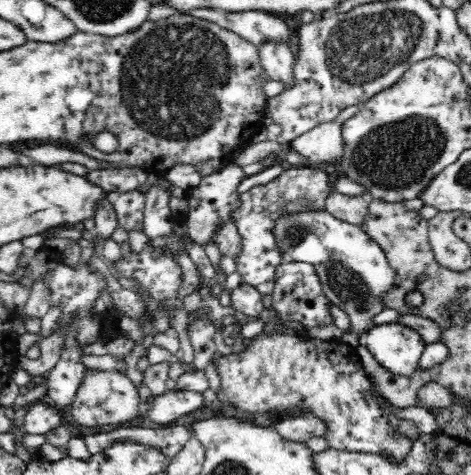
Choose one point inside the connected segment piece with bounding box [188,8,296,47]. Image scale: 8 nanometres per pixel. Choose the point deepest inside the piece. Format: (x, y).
(258, 27)

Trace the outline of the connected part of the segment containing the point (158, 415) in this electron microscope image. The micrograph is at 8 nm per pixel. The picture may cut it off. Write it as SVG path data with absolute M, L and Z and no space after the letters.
M174 389L154 395L153 400L148 405L144 417L146 416L152 422L163 426L178 420L184 414L190 414L198 408L204 408L206 400L199 392Z

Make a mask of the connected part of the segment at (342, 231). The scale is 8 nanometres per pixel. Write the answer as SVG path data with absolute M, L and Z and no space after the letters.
M306 211L280 217L275 224L275 237L283 262L307 262L315 266L323 293L332 305L344 311L350 319L351 330L343 332L340 342L352 348L361 344L361 338L376 326L375 317L386 309L384 295L398 284L397 272L390 266L382 247L366 234L361 226L334 218L328 211Z

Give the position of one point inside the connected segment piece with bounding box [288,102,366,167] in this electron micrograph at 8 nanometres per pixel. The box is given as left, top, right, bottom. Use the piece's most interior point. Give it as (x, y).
(323, 143)

